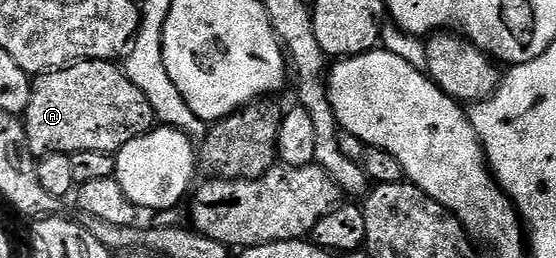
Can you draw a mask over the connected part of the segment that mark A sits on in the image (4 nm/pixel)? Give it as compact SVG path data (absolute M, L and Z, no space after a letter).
M107 59L73 61L66 67L58 67L35 76L31 80L31 86L32 96L22 114L22 122L33 156L52 155L55 151L71 156L75 151L115 153L122 149L122 145L153 130L154 116L150 101L146 101L142 89L138 89L138 85L134 85L126 77L123 66Z

